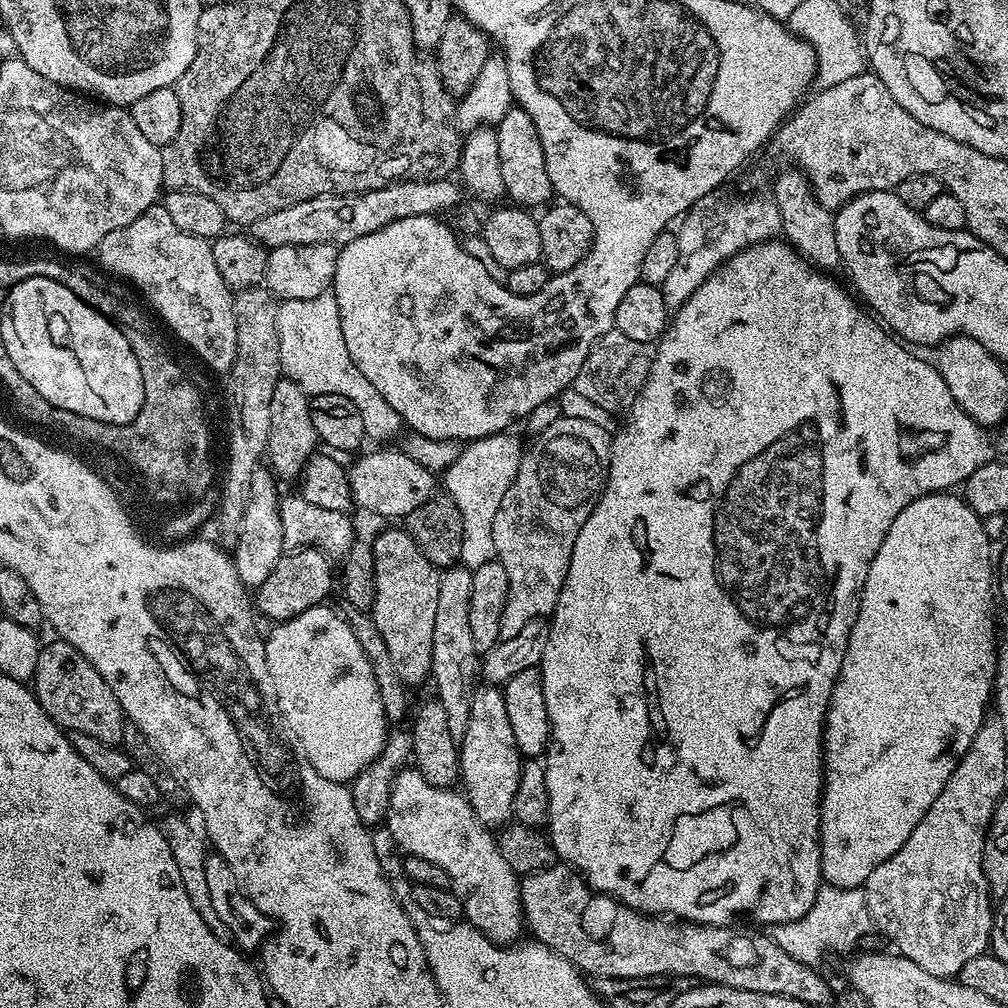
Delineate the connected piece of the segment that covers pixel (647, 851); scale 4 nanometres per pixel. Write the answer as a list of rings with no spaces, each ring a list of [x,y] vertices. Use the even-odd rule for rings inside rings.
[[[761,242],[743,248],[741,252],[731,256],[717,272],[708,276],[706,282],[702,282],[702,286],[698,286],[698,290],[694,290],[694,294],[686,298],[681,308],[671,313],[664,335],[656,341],[654,351],[651,353],[646,382],[638,398],[626,413],[628,421],[625,424],[621,423],[618,431],[612,436],[612,453],[608,459],[608,475],[604,481],[604,489],[600,491],[600,497],[590,518],[586,518],[586,522],[582,522],[582,530],[578,530],[578,539],[574,542],[574,554],[570,554],[570,570],[566,574],[562,594],[558,594],[556,608],[551,614],[546,650],[538,665],[546,694],[546,714],[550,718],[552,727],[552,739],[548,742],[543,766],[546,770],[546,790],[548,791],[546,835],[552,841],[553,853],[563,863],[575,868],[587,880],[589,888],[613,898],[619,898],[628,907],[637,910],[651,909],[653,913],[660,914],[663,913],[660,912],[663,908],[672,908],[673,917],[693,924],[724,926],[732,922],[735,916],[748,915],[761,920],[764,926],[769,926],[799,920],[814,906],[815,896],[822,885],[820,794],[824,790],[824,719],[828,713],[828,704],[832,700],[832,687],[836,684],[844,661],[848,635],[860,609],[860,592],[864,588],[870,562],[874,554],[878,554],[878,546],[882,546],[882,538],[886,538],[886,530],[890,530],[890,522],[894,522],[894,518],[898,518],[898,514],[902,514],[902,510],[906,510],[910,502],[929,496],[932,492],[955,489],[956,483],[957,487],[961,482],[968,480],[970,474],[978,470],[978,466],[987,464],[994,456],[992,440],[988,437],[991,435],[981,428],[978,422],[974,422],[974,418],[970,418],[963,412],[958,402],[954,402],[954,394],[950,394],[946,382],[942,382],[942,374],[936,369],[935,363],[928,361],[927,364],[922,357],[907,352],[912,350],[905,347],[895,335],[885,331],[855,299],[852,301],[828,277],[831,275],[817,270],[804,257],[799,256],[791,244],[776,243]]]

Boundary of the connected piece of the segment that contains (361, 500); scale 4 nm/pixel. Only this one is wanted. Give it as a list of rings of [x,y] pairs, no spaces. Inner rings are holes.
[[[402,450],[367,452],[363,453],[365,456],[356,465],[348,468],[352,503],[357,509],[365,508],[366,511],[373,512],[376,516],[407,518],[410,510],[418,510],[422,502],[432,499],[437,491],[438,480],[429,468],[425,468]]]

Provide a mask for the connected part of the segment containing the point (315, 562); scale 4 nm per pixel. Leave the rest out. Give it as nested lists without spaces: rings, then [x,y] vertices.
[[[299,547],[295,551],[284,554],[270,571],[266,582],[262,582],[254,592],[254,608],[261,617],[279,622],[289,620],[311,608],[319,608],[324,600],[334,592],[333,561],[327,553],[317,547]]]

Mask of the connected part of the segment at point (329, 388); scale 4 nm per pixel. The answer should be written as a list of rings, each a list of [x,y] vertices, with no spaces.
[[[332,291],[318,294],[318,298],[279,301],[278,350],[281,373],[302,386],[308,397],[342,394],[342,398],[350,398],[350,402],[362,410],[362,426],[369,441],[384,440],[402,428],[400,415],[392,409],[390,402],[386,402],[386,398],[370,386],[362,370],[354,366],[354,358],[350,358],[350,350],[346,350],[346,338],[342,338],[342,318]]]

